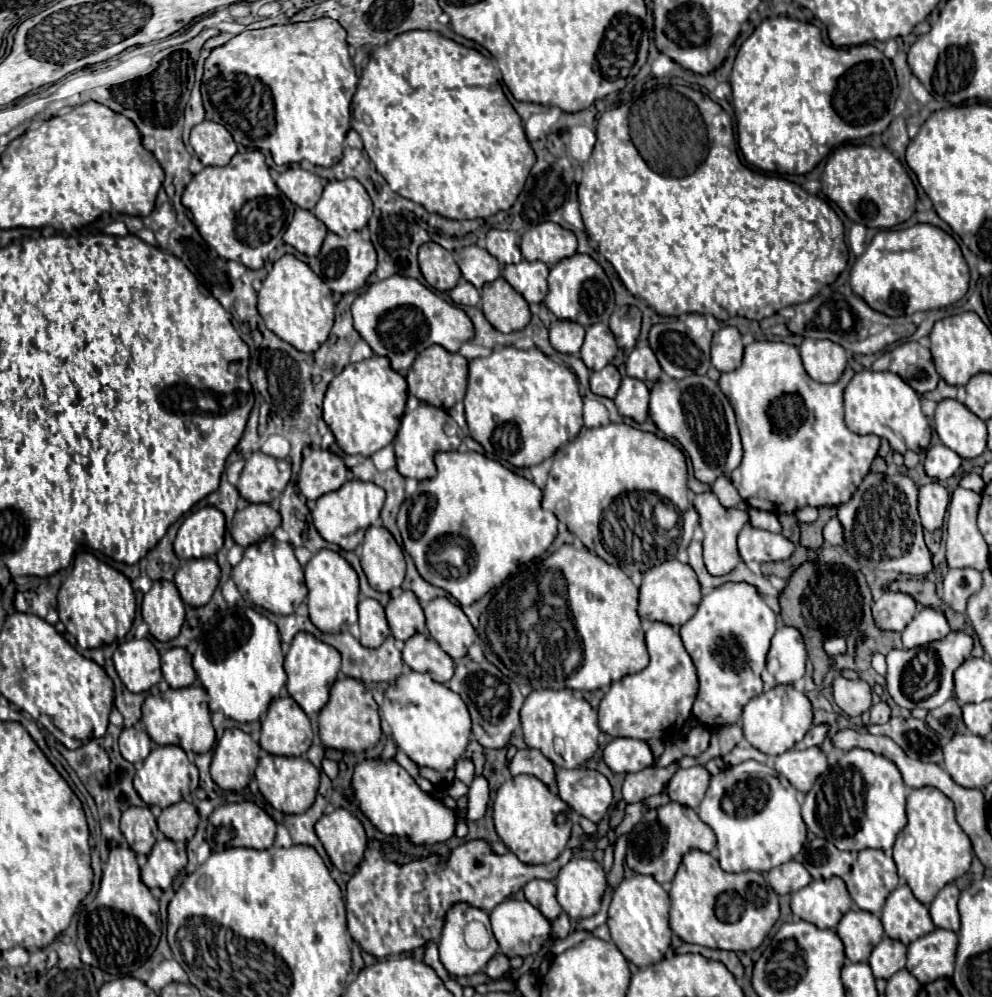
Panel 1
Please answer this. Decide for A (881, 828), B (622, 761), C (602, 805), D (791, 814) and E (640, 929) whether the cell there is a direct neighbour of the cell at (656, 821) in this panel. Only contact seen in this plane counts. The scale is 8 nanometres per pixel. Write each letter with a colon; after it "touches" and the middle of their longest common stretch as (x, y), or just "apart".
A: apart
B: apart
C: apart
D: touches (709, 827)
E: touches (652, 878)

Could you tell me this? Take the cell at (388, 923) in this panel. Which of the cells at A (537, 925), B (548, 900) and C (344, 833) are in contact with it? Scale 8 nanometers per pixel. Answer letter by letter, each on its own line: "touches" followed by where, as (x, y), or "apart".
A: touches (501, 901)
B: touches (537, 878)
C: touches (361, 860)

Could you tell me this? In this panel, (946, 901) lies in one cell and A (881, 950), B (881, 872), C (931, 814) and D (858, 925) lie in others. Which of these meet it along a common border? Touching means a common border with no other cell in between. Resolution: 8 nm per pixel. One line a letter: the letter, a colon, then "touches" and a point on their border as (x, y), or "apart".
A: apart
B: apart
C: touches (939, 891)
D: apart

